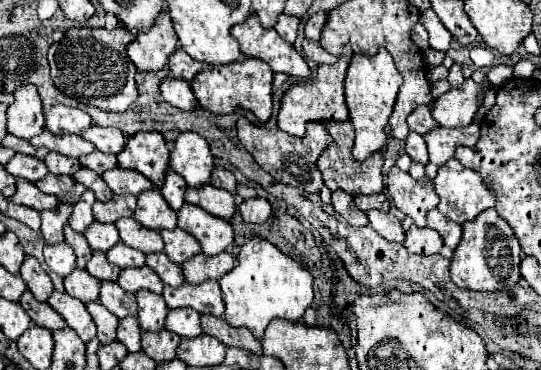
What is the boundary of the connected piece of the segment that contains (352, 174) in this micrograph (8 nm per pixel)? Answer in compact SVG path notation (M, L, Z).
M323 123L327 125L329 135L333 135L333 143L331 147L327 147L327 151L323 151L323 155L317 161L319 171L323 173L323 181L331 191L345 191L353 197L357 195L371 195L371 193L381 193L383 191L383 155L371 155L371 159L365 159L363 163L355 161L351 155L351 147L353 147L353 125L347 123Z

